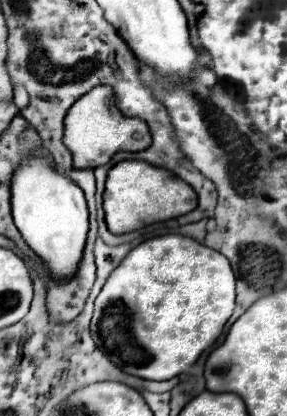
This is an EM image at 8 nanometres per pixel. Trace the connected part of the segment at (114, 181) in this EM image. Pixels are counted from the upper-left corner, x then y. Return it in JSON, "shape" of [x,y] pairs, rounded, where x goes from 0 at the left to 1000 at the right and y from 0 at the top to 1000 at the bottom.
{"shape":[[[429,385],[401,394],[373,418],[359,505],[366,505],[366,534],[380,553],[394,553],[394,563],[436,563],[533,534],[596,529],[679,500],[686,500],[686,466],[672,462],[672,452],[575,404],[547,404],[498,385]]]}

